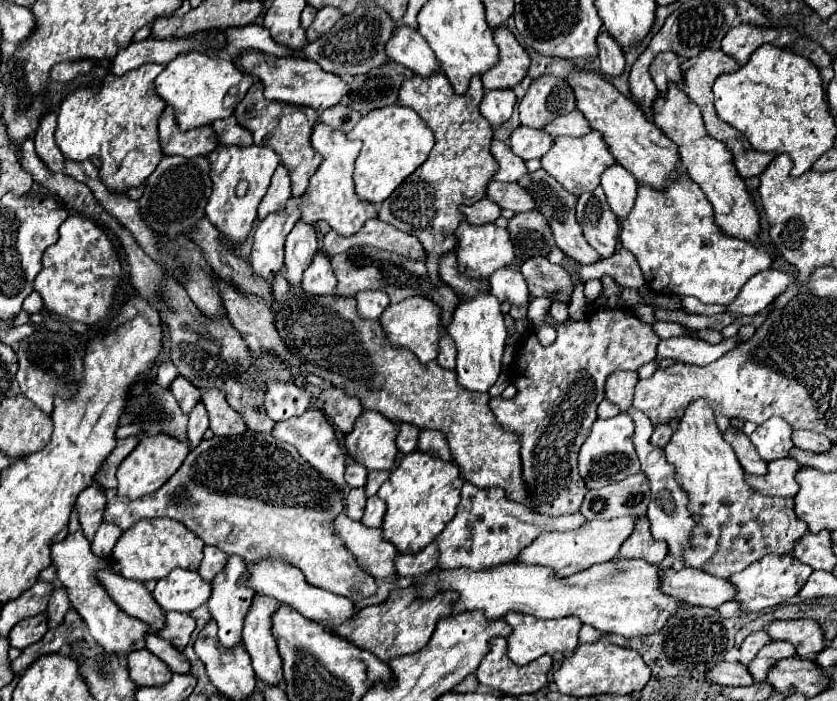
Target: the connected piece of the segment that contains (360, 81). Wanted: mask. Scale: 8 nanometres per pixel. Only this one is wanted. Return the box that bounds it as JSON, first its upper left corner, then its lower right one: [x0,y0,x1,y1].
[343,61,415,115]

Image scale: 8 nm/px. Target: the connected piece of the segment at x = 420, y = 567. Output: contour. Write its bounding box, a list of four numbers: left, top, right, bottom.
[395,543,439,577]

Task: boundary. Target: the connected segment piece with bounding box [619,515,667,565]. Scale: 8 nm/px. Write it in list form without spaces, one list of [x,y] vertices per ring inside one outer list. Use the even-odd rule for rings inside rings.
[[[647,515],[637,517],[635,529],[629,535],[629,539],[625,539],[625,543],[621,545],[619,557],[621,559],[645,559],[649,563],[659,565],[665,559],[665,555],[667,555],[667,543],[665,541],[655,541],[651,537]]]

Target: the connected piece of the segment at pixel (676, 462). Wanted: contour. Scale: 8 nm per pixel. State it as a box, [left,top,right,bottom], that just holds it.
[665,399,809,577]

